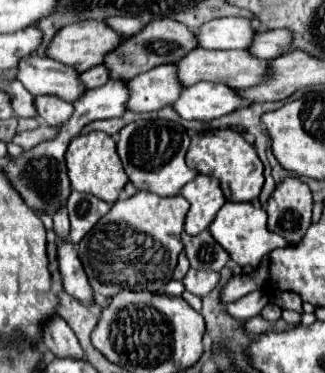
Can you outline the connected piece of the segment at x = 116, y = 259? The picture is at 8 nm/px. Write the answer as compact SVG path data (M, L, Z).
M138 192L132 198L118 200L110 214L82 238L78 244L78 256L88 274L94 294L112 298L122 290L154 292L162 294L164 286L172 280L172 272L182 252L180 234L184 230L184 218L188 214L188 202L182 196L160 198L152 192Z

